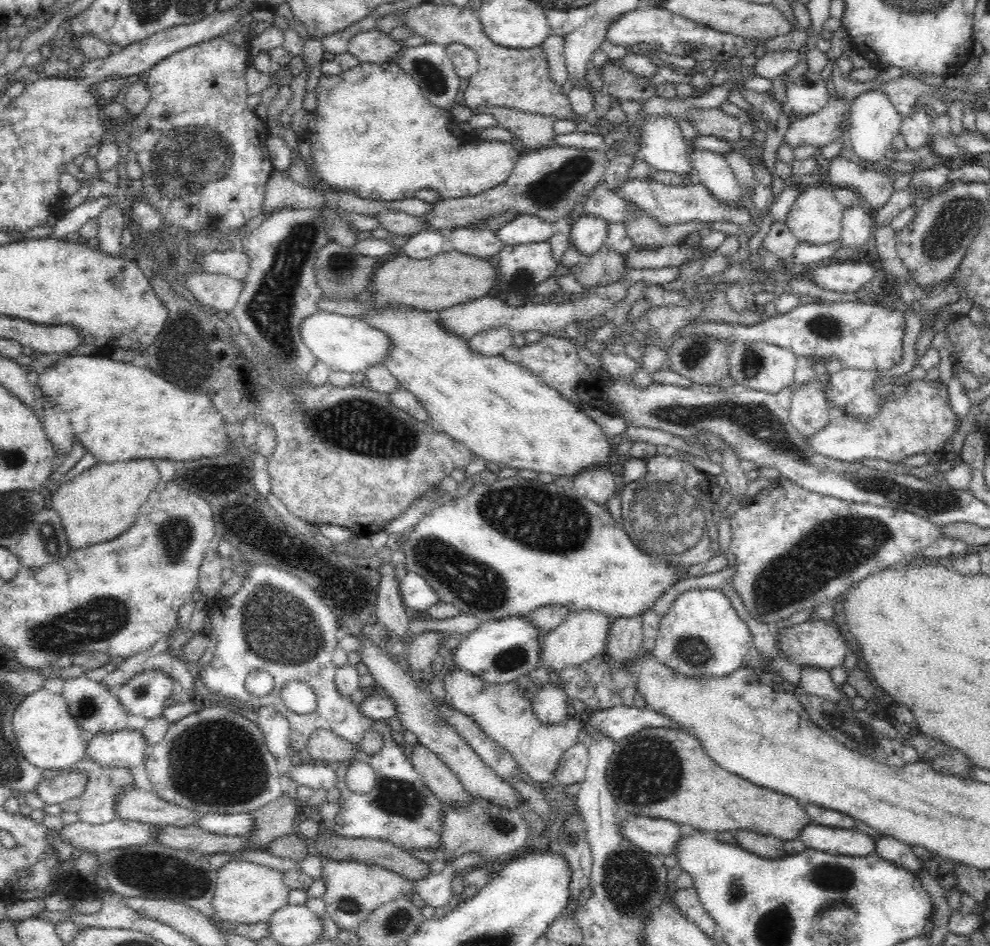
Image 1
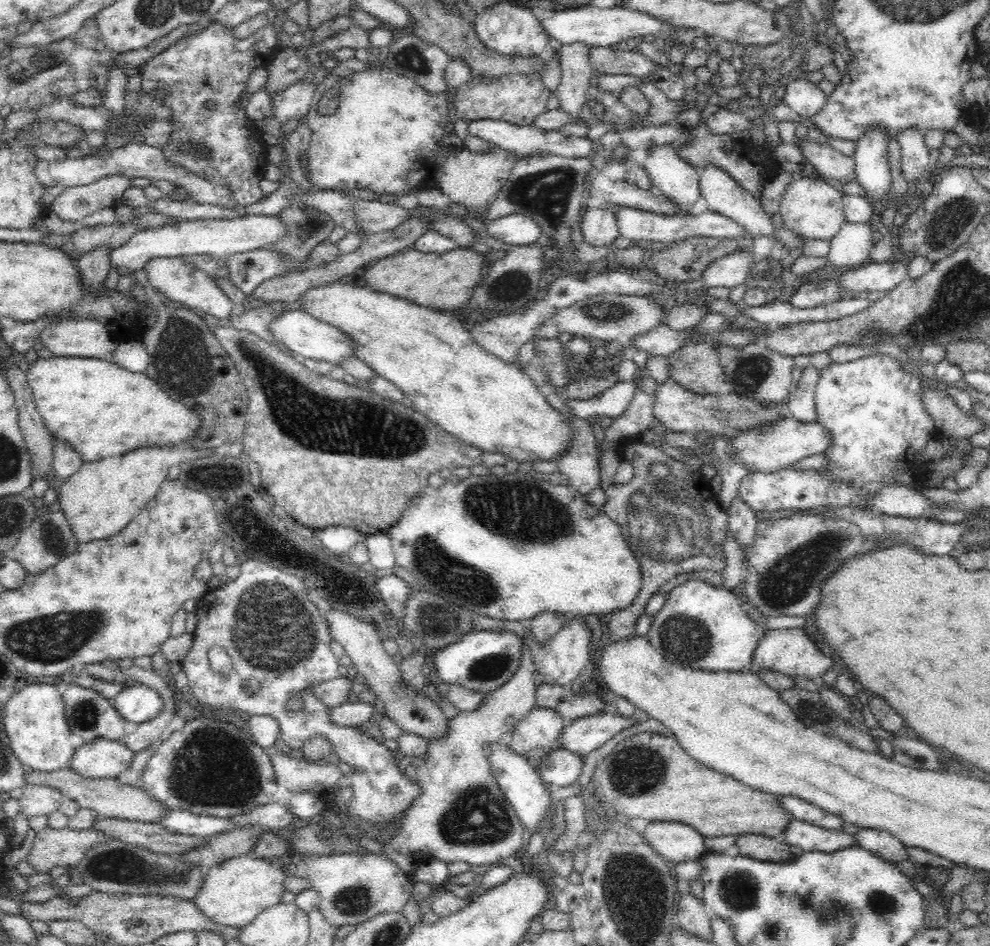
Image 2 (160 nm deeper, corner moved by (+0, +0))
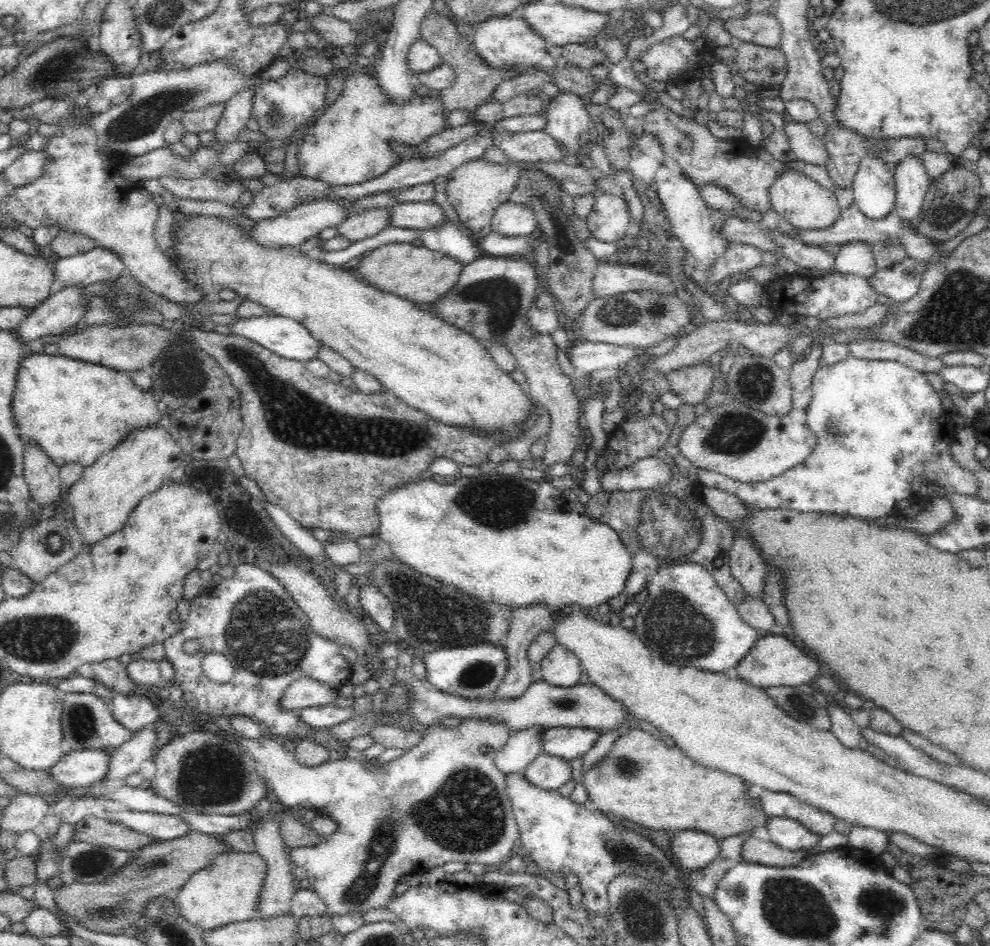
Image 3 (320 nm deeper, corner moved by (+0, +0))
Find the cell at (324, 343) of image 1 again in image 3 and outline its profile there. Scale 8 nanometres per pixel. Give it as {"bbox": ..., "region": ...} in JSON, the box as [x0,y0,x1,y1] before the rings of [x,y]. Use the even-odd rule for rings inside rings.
{"bbox":[228,314,321,362],"region":[[[265,314],[258,317],[241,318],[236,315],[236,318],[232,317],[232,322],[228,324],[228,327],[233,335],[246,337],[274,354],[290,360],[302,362],[312,360],[321,346],[318,340],[310,335],[310,331],[306,327],[292,318],[286,318],[286,316]]]}

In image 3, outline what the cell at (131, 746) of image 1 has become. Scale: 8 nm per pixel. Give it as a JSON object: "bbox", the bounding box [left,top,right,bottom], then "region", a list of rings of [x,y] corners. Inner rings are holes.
{"bbox":[46,750,110,788],"region":[[[104,750],[70,751],[46,771],[62,788],[90,786],[104,779],[108,760],[110,754]]]}

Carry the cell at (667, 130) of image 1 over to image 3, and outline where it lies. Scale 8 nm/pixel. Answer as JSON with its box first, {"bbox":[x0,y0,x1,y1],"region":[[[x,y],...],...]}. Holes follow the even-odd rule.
{"bbox":[654,167,720,273],"region":[[[659,167],[654,174],[658,185],[658,198],[667,215],[668,223],[672,227],[672,233],[686,248],[690,259],[695,263],[696,268],[707,273],[717,261],[720,254],[717,239],[714,236],[713,222],[710,220],[710,207],[700,196],[700,189],[690,178],[684,179],[680,175],[673,174],[667,167]]]}

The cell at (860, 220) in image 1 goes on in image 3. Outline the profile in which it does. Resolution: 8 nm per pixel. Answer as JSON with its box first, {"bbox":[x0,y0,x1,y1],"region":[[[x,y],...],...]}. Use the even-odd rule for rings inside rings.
{"bbox":[835,242,878,280],"region":[[[864,242],[842,245],[835,257],[835,270],[842,274],[853,274],[870,280],[878,269],[873,246]]]}

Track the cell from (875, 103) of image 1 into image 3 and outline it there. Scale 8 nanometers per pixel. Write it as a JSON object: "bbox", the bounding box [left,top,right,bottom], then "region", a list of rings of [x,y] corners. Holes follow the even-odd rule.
{"bbox":[853,157,895,220],"region":[[[864,157],[853,182],[853,202],[872,220],[886,218],[895,204],[895,175],[880,157]]]}

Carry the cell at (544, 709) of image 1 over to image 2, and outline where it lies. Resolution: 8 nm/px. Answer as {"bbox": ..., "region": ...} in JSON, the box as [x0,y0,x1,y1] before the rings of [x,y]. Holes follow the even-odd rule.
{"bbox":[504,707,564,758],"region":[[[533,707],[504,742],[512,753],[527,758],[531,750],[552,750],[564,725],[558,712]]]}

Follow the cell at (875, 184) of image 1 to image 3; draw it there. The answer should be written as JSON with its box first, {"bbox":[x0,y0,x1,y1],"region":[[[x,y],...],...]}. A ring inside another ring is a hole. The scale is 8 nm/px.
{"bbox":[781,120,828,166],"region":[[[788,120],[784,122],[781,129],[784,130],[785,135],[788,137],[790,148],[796,154],[798,160],[818,164],[818,166],[823,166],[824,162],[828,160],[824,141],[814,135],[808,129],[806,123]]]}

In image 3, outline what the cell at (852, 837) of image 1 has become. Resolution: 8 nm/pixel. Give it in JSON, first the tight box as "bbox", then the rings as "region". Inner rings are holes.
{"bbox":[764,817,820,850],"region":[[[769,817],[764,826],[770,841],[786,850],[810,850],[820,841],[820,836],[788,817]]]}

